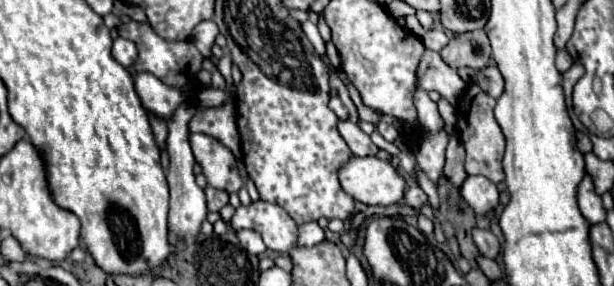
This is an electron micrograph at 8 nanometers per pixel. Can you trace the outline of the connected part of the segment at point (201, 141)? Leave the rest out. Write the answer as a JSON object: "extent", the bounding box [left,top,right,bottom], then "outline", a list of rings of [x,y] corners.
{"extent":[189,133,243,193],"outline":[[[205,133],[189,135],[189,143],[195,161],[201,165],[207,183],[227,193],[237,193],[243,187],[243,179],[237,173],[233,153],[215,137]]]}

